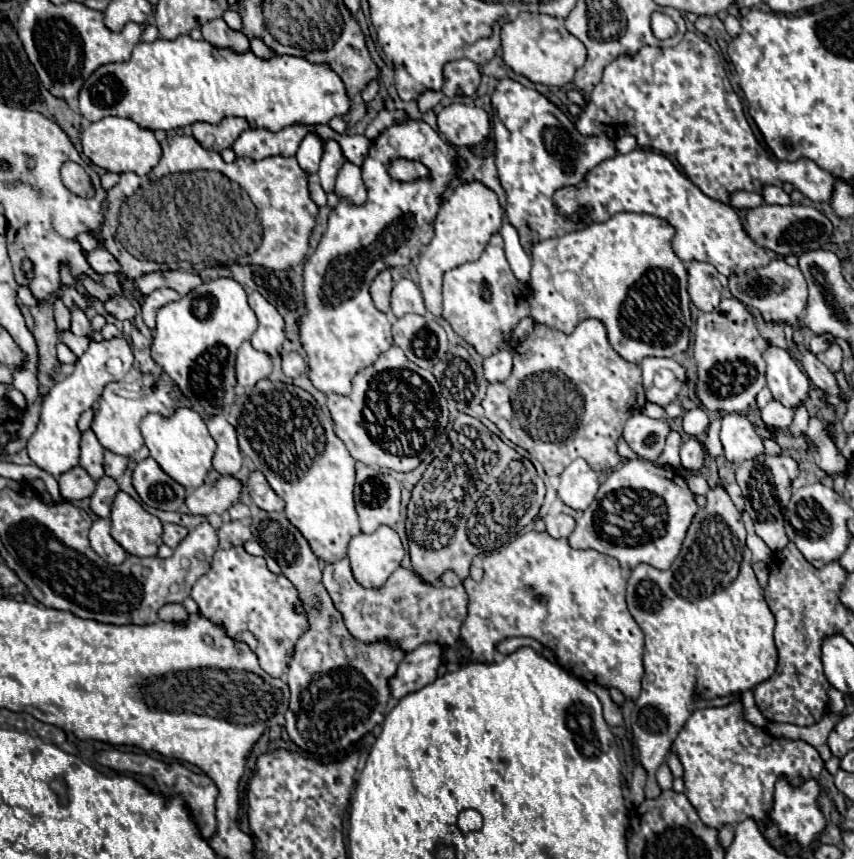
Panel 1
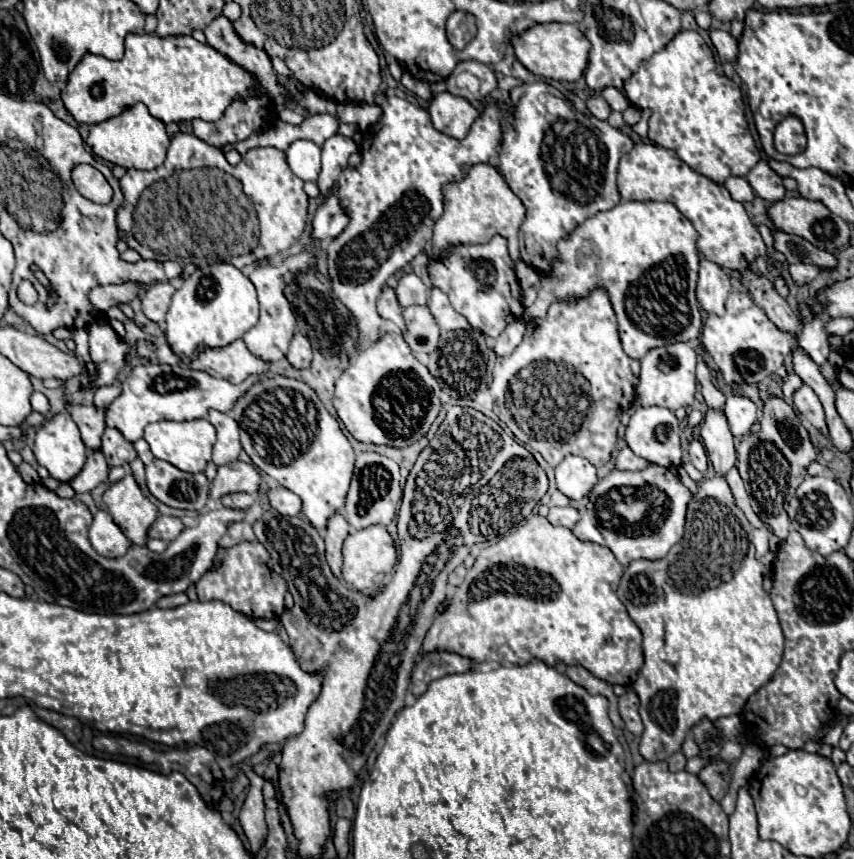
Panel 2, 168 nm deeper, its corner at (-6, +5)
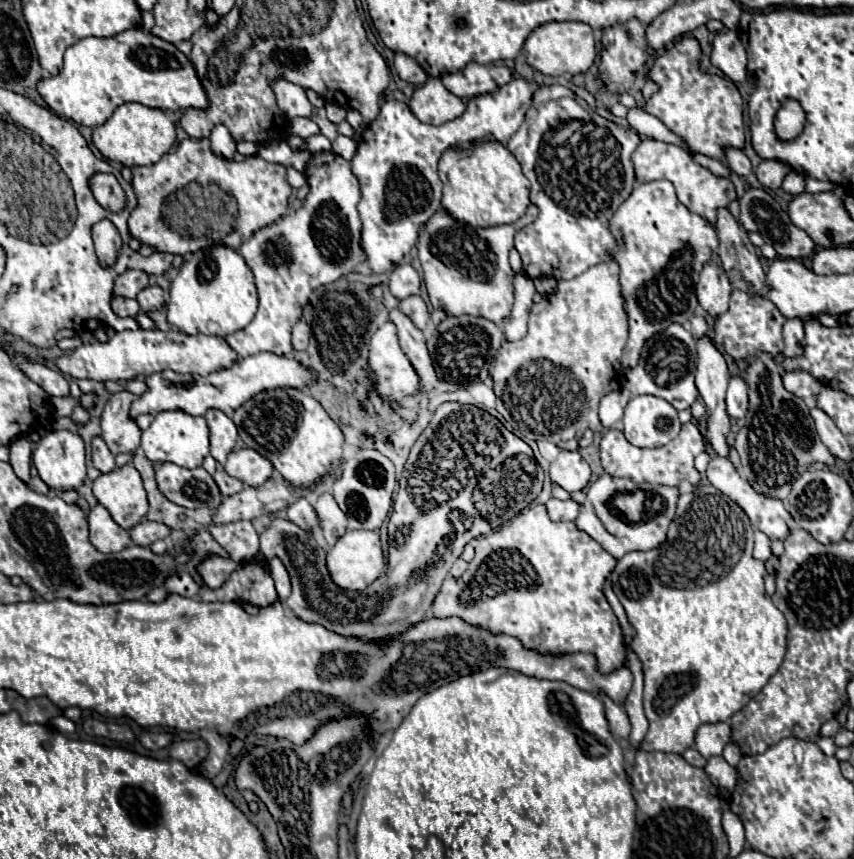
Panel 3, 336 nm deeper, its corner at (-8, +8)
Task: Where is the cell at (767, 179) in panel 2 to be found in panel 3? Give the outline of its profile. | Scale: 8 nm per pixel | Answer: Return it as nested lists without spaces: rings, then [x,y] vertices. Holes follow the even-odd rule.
[[[729,148],[729,150],[725,152],[725,156],[727,156],[729,168],[731,168],[735,174],[741,174],[741,176],[751,174],[751,162],[749,162],[749,158],[747,158],[741,150]]]

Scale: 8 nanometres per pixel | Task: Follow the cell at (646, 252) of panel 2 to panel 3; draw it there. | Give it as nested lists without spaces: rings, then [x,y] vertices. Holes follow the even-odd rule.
[[[669,180],[639,184],[631,196],[615,210],[609,220],[609,230],[617,240],[613,260],[619,264],[621,294],[629,318],[629,340],[623,354],[625,368],[635,368],[643,344],[671,324],[685,324],[695,316],[697,294],[695,282],[703,264],[719,246],[713,226],[693,214],[677,200]],[[689,246],[689,254],[687,254]]]

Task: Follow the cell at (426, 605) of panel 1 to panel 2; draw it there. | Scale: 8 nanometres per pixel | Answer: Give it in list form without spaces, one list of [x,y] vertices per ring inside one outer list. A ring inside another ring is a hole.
[[[339,513],[331,515],[331,519],[327,521],[327,527],[323,529],[323,539],[325,539],[325,547],[327,547],[327,563],[333,571],[333,575],[339,579],[341,579],[341,563],[343,563],[341,545],[347,535],[349,535],[349,523],[343,519],[343,515],[339,515]]]

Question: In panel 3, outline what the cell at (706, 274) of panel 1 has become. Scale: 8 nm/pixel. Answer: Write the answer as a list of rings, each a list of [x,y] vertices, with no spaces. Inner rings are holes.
[[[705,264],[697,282],[699,304],[711,316],[721,316],[729,308],[729,296],[731,296],[731,282],[727,274],[713,264]]]

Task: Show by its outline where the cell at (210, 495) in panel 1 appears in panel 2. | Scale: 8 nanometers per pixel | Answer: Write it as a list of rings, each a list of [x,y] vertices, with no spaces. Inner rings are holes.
[[[235,461],[221,465],[217,477],[211,481],[211,497],[221,499],[227,493],[255,493],[259,489],[261,475],[251,463]]]

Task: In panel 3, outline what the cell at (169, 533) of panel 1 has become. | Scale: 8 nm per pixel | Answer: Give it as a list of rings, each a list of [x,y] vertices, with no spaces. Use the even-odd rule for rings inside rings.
[[[141,520],[137,526],[131,528],[131,538],[139,546],[149,546],[155,540],[165,540],[171,534],[171,528],[163,522]]]

